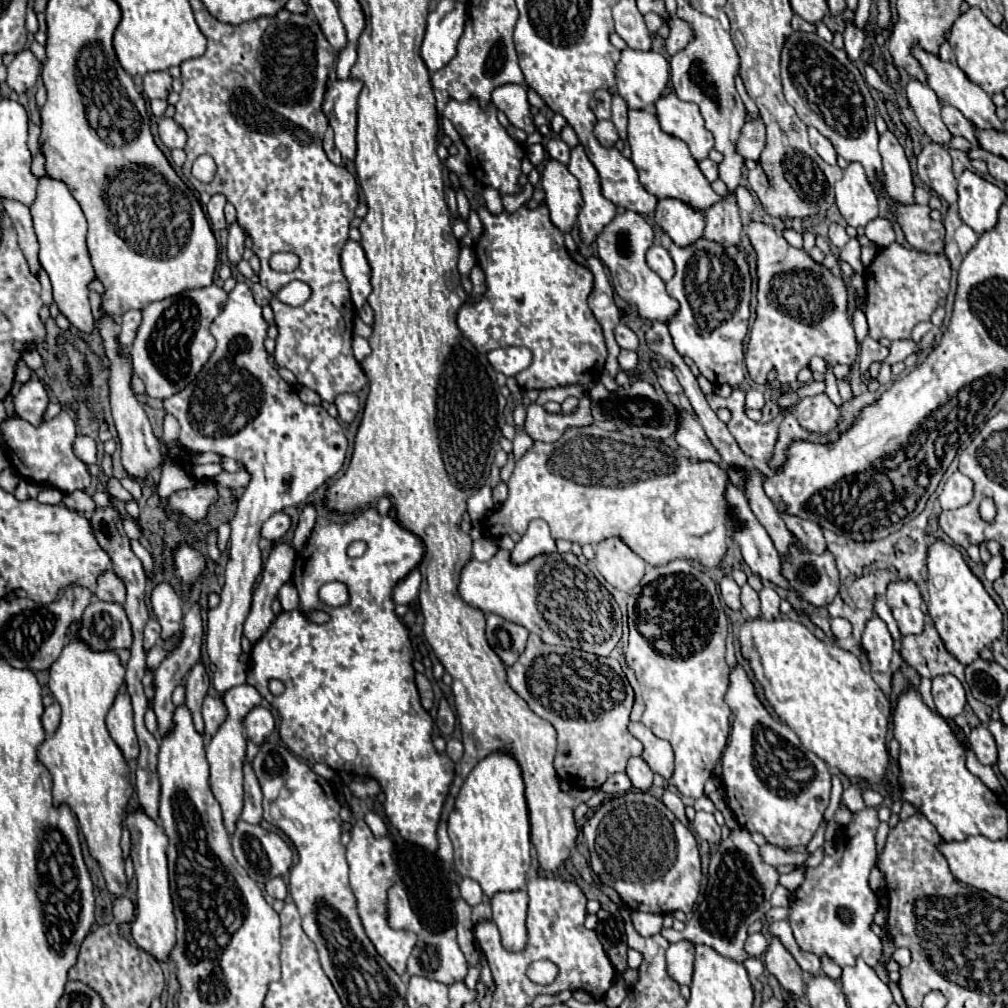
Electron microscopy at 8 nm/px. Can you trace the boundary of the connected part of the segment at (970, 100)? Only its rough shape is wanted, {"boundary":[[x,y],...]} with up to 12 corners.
{"boundary":[[913,48],[939,100],[1003,132],[993,100],[957,68]]}

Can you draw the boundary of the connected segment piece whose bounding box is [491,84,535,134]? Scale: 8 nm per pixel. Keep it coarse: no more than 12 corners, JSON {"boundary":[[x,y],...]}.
{"boundary":[[521,84],[497,86],[493,104],[509,122],[533,132],[527,88]]}

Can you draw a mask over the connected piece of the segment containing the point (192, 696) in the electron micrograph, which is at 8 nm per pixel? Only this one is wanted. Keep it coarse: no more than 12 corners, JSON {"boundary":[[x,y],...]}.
{"boundary":[[197,662],[187,680],[187,710],[195,730],[203,734],[201,704],[209,690],[209,676]]}

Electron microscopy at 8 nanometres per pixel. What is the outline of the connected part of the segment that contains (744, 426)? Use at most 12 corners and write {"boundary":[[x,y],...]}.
{"boundary":[[745,392],[707,396],[711,408],[727,408],[729,432],[741,450],[769,462],[777,422],[753,422],[745,414]]}

